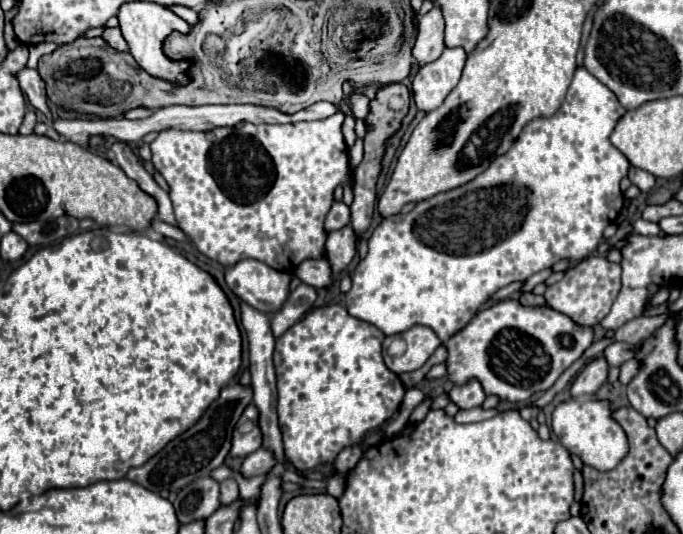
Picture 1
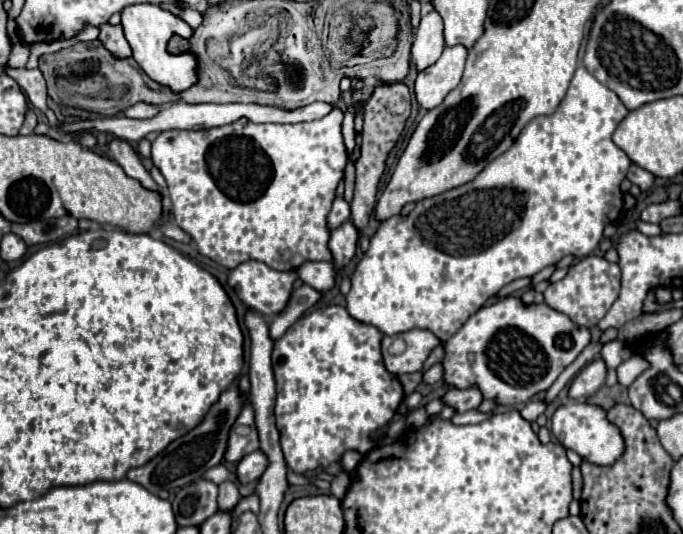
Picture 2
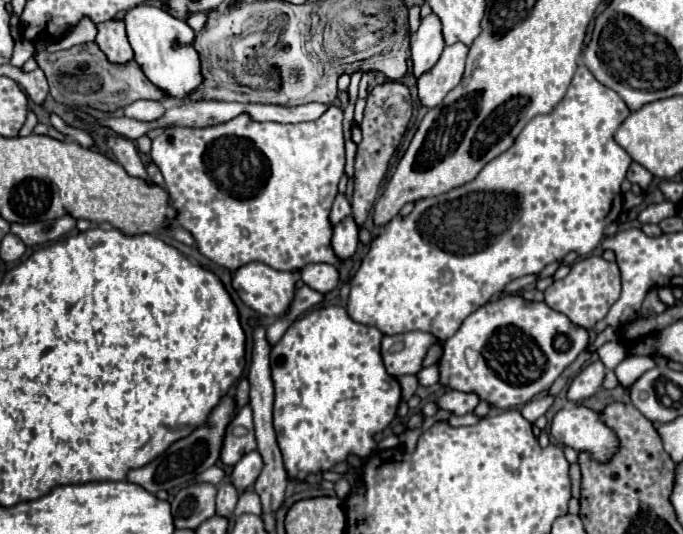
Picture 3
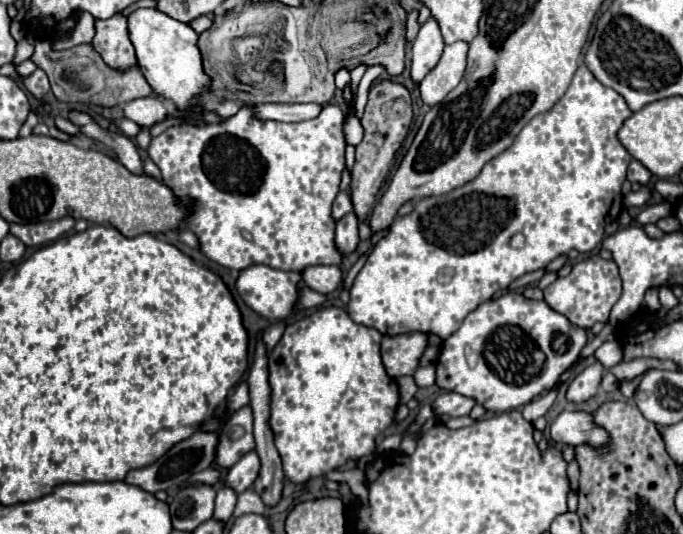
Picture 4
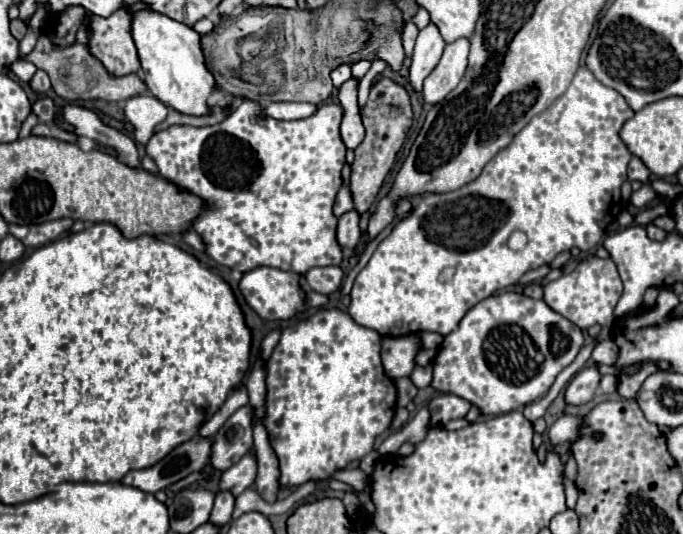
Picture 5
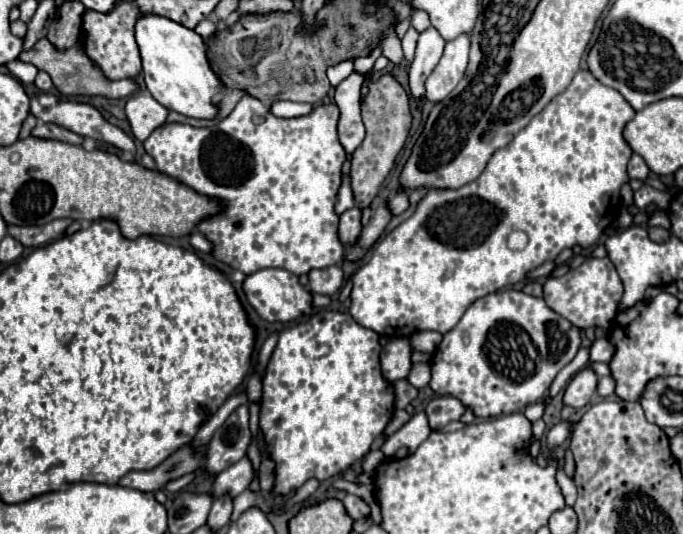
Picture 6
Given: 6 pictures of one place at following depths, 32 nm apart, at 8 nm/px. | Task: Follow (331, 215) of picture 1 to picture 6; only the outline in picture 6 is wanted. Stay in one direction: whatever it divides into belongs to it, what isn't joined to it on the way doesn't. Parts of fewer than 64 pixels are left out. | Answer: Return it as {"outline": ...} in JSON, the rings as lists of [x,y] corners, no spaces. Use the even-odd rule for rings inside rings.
{"outline":[[[344,176],[342,178],[342,186],[338,190],[338,200],[336,200],[336,212],[342,214],[346,212],[348,208],[352,208],[356,202],[354,202],[354,192],[352,192],[352,186],[350,186],[350,176]]]}

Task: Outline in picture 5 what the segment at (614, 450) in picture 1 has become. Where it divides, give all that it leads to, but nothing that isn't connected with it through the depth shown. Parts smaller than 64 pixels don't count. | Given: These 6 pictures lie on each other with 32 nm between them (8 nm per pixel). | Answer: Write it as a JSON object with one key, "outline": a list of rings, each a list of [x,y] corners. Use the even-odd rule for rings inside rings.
{"outline":[[[560,416],[554,426],[548,430],[548,440],[552,446],[562,444],[562,440],[572,442],[578,436],[578,428],[582,424],[582,418],[574,418],[574,416]]]}

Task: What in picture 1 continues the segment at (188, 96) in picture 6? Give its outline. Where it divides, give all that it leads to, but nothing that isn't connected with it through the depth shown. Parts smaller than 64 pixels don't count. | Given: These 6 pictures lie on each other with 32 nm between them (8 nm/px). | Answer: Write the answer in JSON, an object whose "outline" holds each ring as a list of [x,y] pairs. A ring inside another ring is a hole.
{"outline":[[[128,2],[128,4],[120,6],[118,20],[120,20],[122,34],[124,34],[124,38],[130,46],[130,54],[150,76],[164,80],[164,82],[170,82],[174,86],[186,86],[192,80],[190,74],[188,74],[190,66],[192,66],[190,58],[174,60],[174,58],[164,56],[164,42],[174,30],[178,30],[180,34],[190,32],[190,26],[182,18],[172,14],[166,6],[160,6],[160,4],[154,4],[154,2]]]}

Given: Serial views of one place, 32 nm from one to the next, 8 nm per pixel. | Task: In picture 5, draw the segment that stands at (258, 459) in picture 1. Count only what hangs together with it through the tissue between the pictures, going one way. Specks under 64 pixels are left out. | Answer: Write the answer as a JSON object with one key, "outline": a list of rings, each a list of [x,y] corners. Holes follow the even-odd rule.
{"outline":[[[246,454],[240,462],[236,462],[234,466],[230,466],[228,470],[224,470],[218,478],[218,490],[220,492],[232,492],[232,496],[242,494],[246,488],[250,488],[256,480],[256,460]]]}

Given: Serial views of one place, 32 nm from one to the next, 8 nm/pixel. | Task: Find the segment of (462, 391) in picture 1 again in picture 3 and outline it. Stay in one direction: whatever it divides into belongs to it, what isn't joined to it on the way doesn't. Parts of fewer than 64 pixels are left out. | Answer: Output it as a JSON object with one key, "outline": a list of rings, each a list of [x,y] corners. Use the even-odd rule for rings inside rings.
{"outline":[[[448,390],[446,394],[442,394],[442,396],[436,400],[436,406],[438,406],[440,410],[448,410],[450,414],[462,416],[462,414],[472,412],[478,402],[480,402],[480,400],[476,400],[476,396],[472,396],[472,394]]]}

